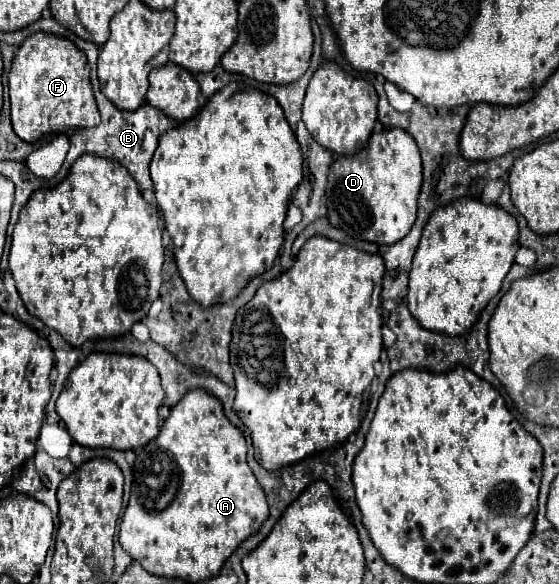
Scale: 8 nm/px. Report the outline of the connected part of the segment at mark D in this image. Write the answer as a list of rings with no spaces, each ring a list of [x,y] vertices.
[[[382,127],[372,133],[364,153],[338,155],[328,171],[326,187],[326,207],[328,219],[334,227],[346,231],[350,237],[372,241],[378,245],[392,245],[408,235],[416,221],[416,199],[422,185],[422,159],[414,137],[410,137],[402,127]]]

